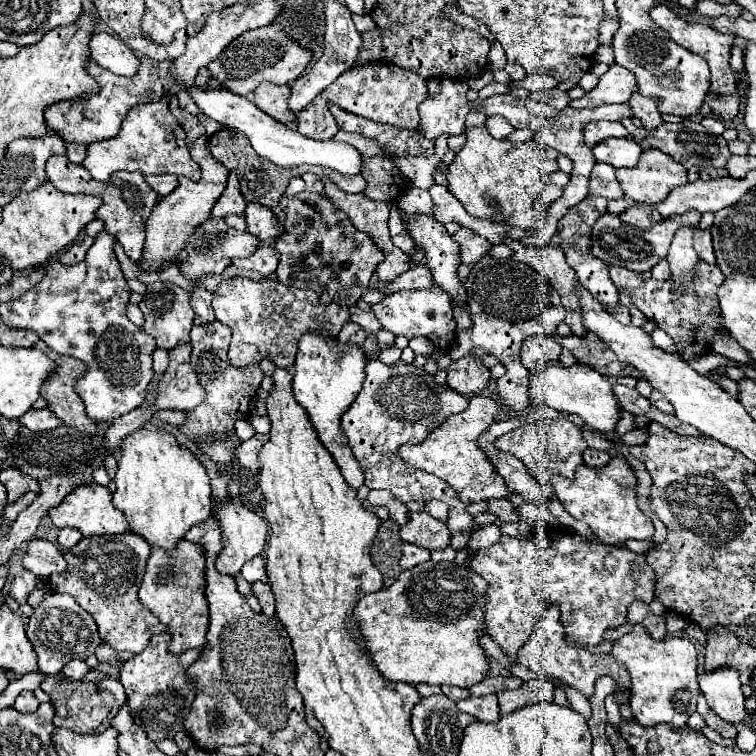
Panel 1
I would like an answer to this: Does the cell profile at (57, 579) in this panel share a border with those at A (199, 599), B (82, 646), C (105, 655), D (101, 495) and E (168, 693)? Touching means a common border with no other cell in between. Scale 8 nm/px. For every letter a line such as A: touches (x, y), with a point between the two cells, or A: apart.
A: touches (141, 601)
B: touches (81, 608)
C: touches (110, 645)
D: touches (106, 535)
E: touches (149, 641)

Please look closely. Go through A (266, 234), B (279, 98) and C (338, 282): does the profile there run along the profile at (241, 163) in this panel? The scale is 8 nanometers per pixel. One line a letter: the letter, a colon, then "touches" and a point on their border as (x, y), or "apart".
A: touches (260, 204)
B: apart
C: touches (277, 203)

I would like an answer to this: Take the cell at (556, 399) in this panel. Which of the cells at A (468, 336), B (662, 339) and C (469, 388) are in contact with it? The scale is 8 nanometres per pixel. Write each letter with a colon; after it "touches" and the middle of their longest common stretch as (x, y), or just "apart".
A: touches (528, 382)
B: apart
C: apart

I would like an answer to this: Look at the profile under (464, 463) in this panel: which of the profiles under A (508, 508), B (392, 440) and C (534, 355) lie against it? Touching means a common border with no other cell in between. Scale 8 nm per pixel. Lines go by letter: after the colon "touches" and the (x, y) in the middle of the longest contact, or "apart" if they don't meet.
A: touches (497, 497)
B: touches (425, 470)
C: apart

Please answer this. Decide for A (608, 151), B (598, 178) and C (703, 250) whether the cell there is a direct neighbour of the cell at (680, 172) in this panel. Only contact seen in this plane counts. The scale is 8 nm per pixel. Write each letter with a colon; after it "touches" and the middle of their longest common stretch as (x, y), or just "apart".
A: touches (632, 166)
B: touches (619, 183)
C: apart

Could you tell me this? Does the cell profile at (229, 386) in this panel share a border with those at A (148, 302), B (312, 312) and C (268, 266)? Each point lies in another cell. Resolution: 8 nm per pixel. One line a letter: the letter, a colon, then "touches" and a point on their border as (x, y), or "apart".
A: touches (189, 333)
B: touches (228, 347)
C: apart

